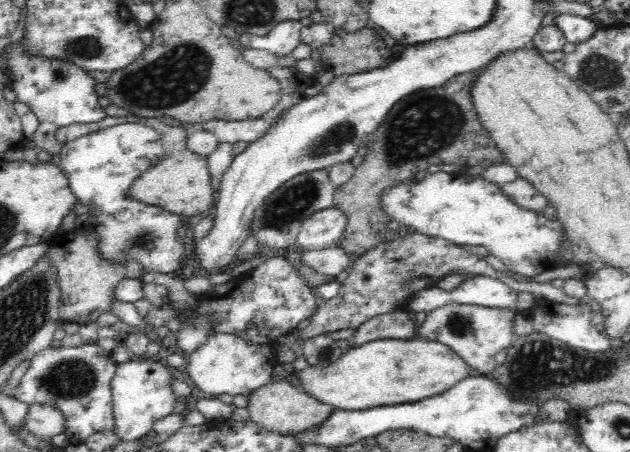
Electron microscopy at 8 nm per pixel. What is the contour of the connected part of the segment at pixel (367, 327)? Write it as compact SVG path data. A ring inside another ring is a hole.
M396 310L377 317L365 320L352 337L353 347L362 346L366 342L373 342L379 339L393 339L402 341L403 339L412 339L416 337L418 324L410 319L407 311Z

